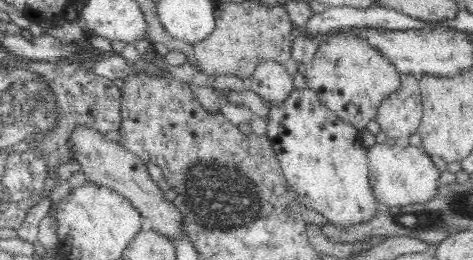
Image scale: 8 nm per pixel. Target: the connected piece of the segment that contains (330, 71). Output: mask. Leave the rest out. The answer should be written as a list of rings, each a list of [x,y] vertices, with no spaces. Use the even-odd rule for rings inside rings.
[[[338,32],[338,34],[330,36],[320,43],[312,60],[306,63],[303,76],[306,79],[307,88],[317,94],[320,102],[326,108],[357,129],[364,127],[370,120],[374,119],[381,102],[390,94],[399,92],[402,85],[400,72],[394,64],[376,47],[372,47],[370,43],[366,42],[364,37],[350,32]]]

